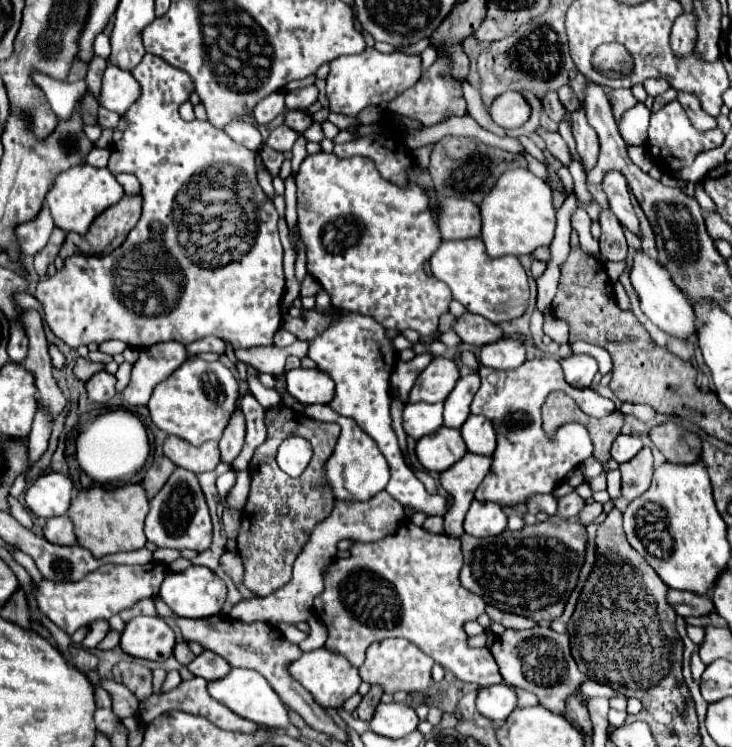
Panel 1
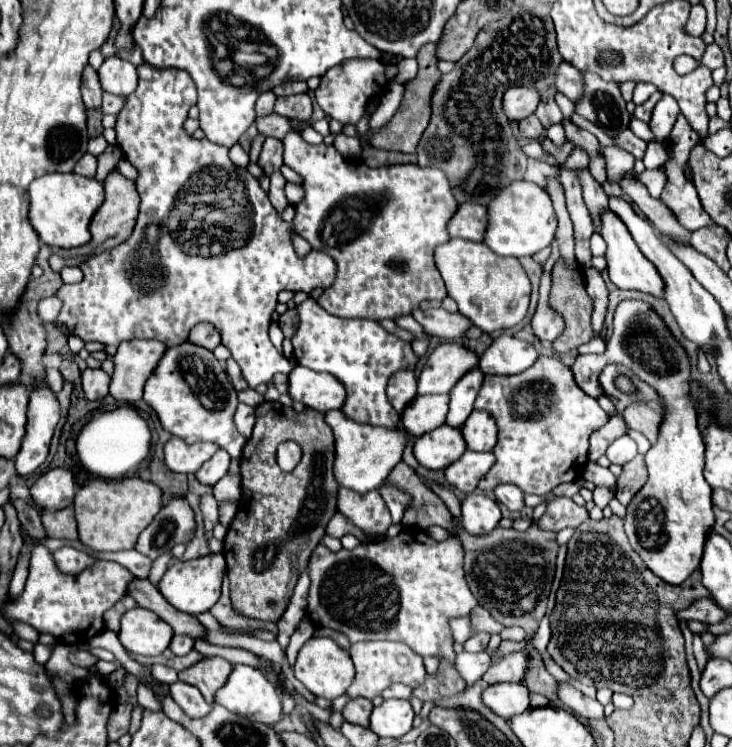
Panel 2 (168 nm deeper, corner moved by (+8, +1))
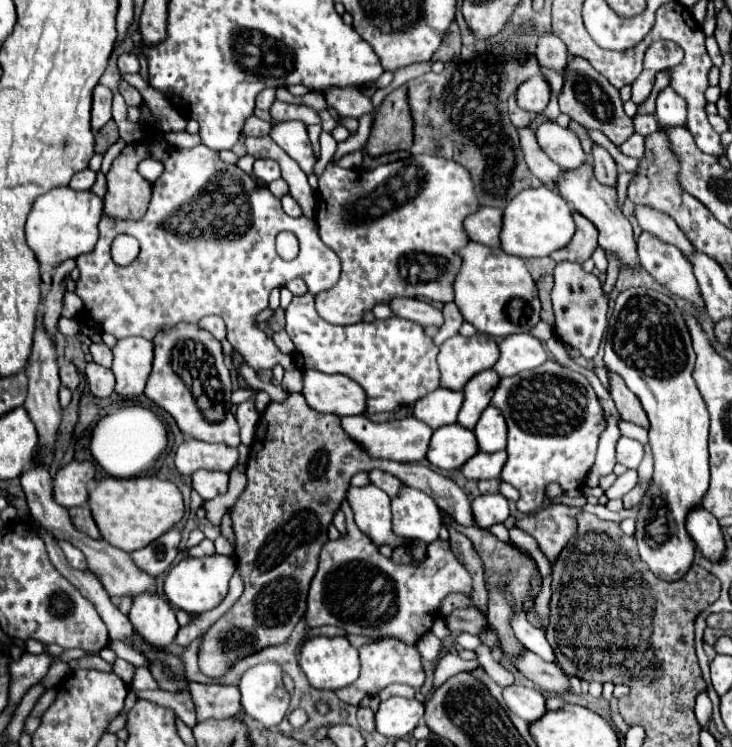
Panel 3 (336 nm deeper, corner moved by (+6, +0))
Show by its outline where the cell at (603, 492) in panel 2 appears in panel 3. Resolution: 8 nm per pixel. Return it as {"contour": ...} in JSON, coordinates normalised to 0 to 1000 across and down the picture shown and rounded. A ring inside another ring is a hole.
{"contour":[[[859,628],[857,633],[851,633],[848,639],[843,639],[843,644],[827,657],[829,668],[848,668],[857,657],[862,657],[870,647],[870,631]]]}

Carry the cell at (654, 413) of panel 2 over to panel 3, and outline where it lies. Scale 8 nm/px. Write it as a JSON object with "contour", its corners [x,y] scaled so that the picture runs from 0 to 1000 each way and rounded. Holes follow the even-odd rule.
{"contour":[[[832,499],[832,505],[835,505],[835,531],[843,542],[843,550],[848,553],[848,561],[887,574],[887,561],[884,553],[878,550],[878,542],[873,539],[873,531],[865,529],[865,523],[851,513],[846,502]]]}

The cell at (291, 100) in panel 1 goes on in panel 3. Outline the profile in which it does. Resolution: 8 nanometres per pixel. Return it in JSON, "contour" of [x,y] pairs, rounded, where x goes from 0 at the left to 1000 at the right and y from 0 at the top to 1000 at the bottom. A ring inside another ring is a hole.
{"contour":[[[376,135],[367,146],[367,151],[373,154],[373,159],[378,162],[414,162],[414,165],[439,165],[436,154],[430,151],[430,146],[419,143],[419,141],[398,141],[398,138],[387,138],[387,135]]]}

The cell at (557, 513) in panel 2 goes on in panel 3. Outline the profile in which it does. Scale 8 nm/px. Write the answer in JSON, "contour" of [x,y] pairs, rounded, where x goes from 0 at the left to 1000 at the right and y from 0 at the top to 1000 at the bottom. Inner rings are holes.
{"contour":[[[753,673],[734,687],[720,689],[717,695],[706,697],[706,705],[717,708],[725,719],[734,722],[739,738],[755,751],[775,724],[788,711],[788,689],[794,687],[791,679],[777,679],[769,673]]]}

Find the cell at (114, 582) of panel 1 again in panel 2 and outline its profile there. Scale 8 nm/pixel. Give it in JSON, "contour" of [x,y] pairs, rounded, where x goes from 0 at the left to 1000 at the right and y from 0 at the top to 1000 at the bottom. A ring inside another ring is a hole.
{"contour":[[[51,728],[42,744],[34,790],[20,803],[12,801],[1,811],[1,822],[12,835],[34,833],[51,846],[75,851],[86,862],[105,862],[119,854],[122,841],[130,838],[133,846],[141,843],[141,819],[173,795],[173,782],[179,774],[179,766],[160,752],[130,752],[108,771],[86,768],[75,758],[72,744]]]}

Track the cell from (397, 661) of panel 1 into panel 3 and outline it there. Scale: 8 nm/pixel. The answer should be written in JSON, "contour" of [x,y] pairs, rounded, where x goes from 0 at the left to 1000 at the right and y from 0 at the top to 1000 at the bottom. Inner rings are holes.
{"contour":[[[520,855],[501,861],[490,866],[490,882],[493,882],[493,904],[485,914],[469,920],[460,925],[460,933],[477,944],[490,944],[496,933],[515,930],[520,922],[526,922],[534,914],[553,914],[567,922],[572,922],[581,912],[581,898],[575,890],[575,877],[567,866],[556,866],[545,855]]]}

